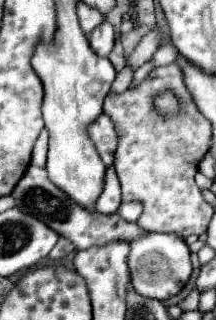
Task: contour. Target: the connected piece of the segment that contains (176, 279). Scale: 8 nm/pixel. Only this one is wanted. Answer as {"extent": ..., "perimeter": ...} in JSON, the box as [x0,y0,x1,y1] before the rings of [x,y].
{"extent":[129,233,191,301],"perimeter":[[[149,233],[147,237],[141,237],[131,243],[129,251],[129,271],[131,271],[131,283],[137,293],[149,299],[165,301],[173,295],[177,295],[189,281],[191,275],[191,261],[189,261],[189,247],[183,237],[175,233]]]}

